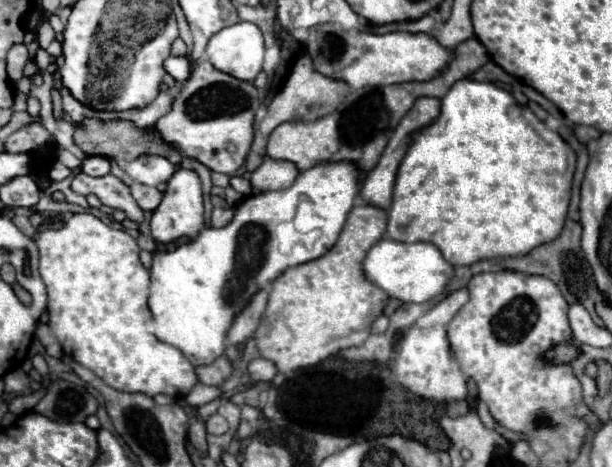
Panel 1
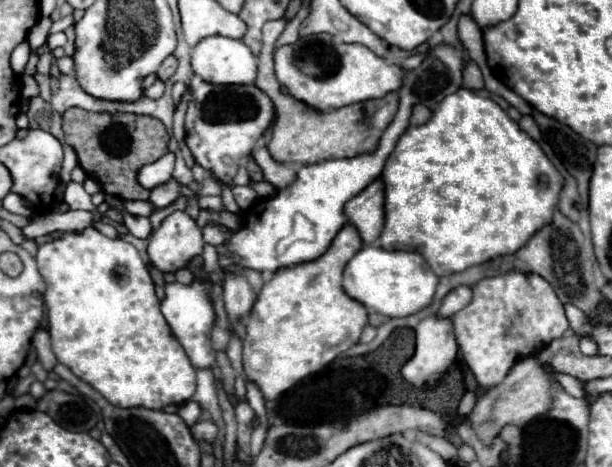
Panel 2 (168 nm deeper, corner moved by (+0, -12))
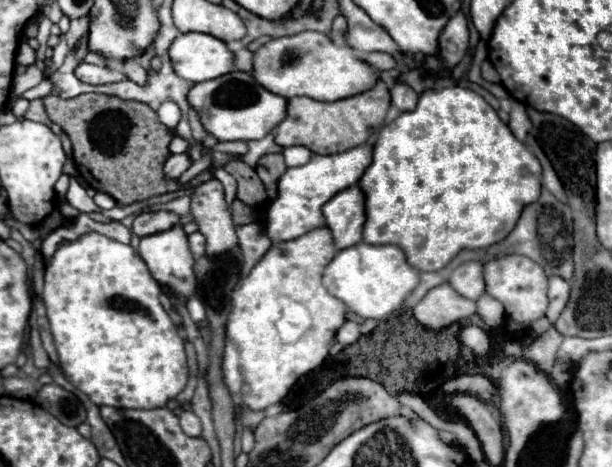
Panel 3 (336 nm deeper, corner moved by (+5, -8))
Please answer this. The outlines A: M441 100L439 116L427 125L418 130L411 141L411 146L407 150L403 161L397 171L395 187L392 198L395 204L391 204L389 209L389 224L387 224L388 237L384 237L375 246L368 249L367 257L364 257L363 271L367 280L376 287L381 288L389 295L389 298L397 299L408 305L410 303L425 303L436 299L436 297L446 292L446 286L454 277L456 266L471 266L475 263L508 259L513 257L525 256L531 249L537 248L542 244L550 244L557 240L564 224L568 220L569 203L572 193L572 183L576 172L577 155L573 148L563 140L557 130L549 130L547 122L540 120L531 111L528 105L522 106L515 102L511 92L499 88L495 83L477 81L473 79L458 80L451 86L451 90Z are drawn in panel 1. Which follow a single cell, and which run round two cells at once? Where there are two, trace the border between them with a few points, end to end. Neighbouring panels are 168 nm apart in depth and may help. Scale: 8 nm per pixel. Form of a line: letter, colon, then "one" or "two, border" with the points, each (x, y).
A: two, border (389, 238), (391, 237), (399, 241), (427, 241), (432, 243), (454, 267)

